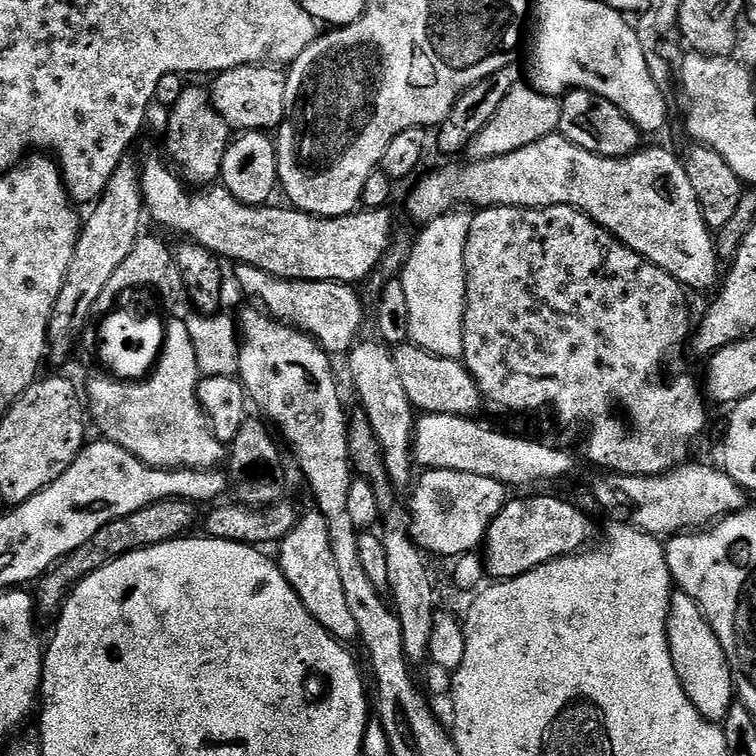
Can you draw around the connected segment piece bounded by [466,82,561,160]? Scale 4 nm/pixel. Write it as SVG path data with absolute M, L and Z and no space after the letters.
M521 82L510 90L510 94L506 94L498 114L494 114L494 118L490 118L490 122L486 122L484 129L468 145L466 152L467 155L470 154L469 157L485 160L491 156L510 154L514 150L522 150L522 146L530 146L530 142L538 142L542 138L553 135L559 129L561 101L557 98L555 100L552 96L543 96L542 93L535 92L532 88L527 88L526 84Z

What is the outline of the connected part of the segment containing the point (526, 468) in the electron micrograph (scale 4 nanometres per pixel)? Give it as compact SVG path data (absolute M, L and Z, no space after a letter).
M450 414L421 415L412 435L412 458L421 469L462 470L466 474L483 474L503 484L524 488L527 484L548 484L560 480L576 468L576 460L560 448L551 448L540 440L511 436L496 428L479 424L479 419Z

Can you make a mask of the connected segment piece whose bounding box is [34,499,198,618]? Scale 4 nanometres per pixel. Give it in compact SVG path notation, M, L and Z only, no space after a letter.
M188 500L156 501L144 509L136 510L129 516L123 516L102 526L102 530L98 530L98 534L94 534L94 538L82 542L82 546L78 546L78 550L74 550L63 560L57 560L39 580L35 581L34 603L37 613L41 617L55 618L59 616L60 609L64 601L68 599L68 593L72 591L76 581L83 580L89 572L98 570L103 564L110 563L116 557L125 556L126 553L133 552L138 547L149 548L167 540L181 539L185 534L191 533L188 531L195 524L197 527L198 524L196 510L198 510L197 505Z

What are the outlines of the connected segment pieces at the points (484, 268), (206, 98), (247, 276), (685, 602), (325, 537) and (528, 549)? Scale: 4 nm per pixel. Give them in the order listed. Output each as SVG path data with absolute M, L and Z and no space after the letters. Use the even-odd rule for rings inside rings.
M502 206L501 208L482 208L473 215L470 222L470 234L466 238L464 247L464 269L466 270L466 306L464 307L464 329L462 330L462 350L464 351L462 363L471 376L476 379L476 389L480 392L480 399L492 412L540 412L543 408L552 407L556 411L556 416L564 424L585 424L588 427L588 456L597 464L597 469L607 470L612 474L622 476L660 476L663 472L669 472L687 461L688 443L696 440L704 432L704 427L708 424L708 408L705 393L696 385L696 380L692 376L676 376L667 384L664 376L660 373L660 367L664 364L664 359L679 346L680 343L687 341L690 336L690 324L688 328L688 300L685 289L666 270L654 266L646 259L640 256L634 250L630 250L621 240L609 234L601 224L591 220L585 212L580 212L577 208L571 206L550 206L549 208L515 208L514 206Z
M185 87L184 93L167 116L168 133L164 136L164 148L168 151L167 159L174 165L175 171L189 185L196 184L192 186L208 186L219 181L222 158L230 143L230 129L213 110L209 93L205 89L203 92L200 88Z
M236 264L234 270L236 284L252 299L249 301L259 305L273 320L311 336L325 352L347 353L353 341L361 335L364 304L353 285L339 284L333 280L283 280L249 264Z
M679 590L673 591L668 606L668 645L678 682L682 682L682 690L686 690L686 698L690 698L690 702L694 702L696 709L708 720L723 721L729 705L734 702L732 671L726 662L722 642L718 642L718 634L714 634L698 602Z
M315 510L309 512L309 516L301 515L293 528L279 541L280 556L278 555L278 563L286 582L290 582L294 594L298 594L298 598L302 598L302 606L306 606L306 610L310 610L314 622L318 622L318 626L322 626L341 644L352 646L352 643L355 645L359 641L360 635L358 634L358 625L356 625L348 603L346 603L346 593L343 590L338 569L336 569L334 563L334 554L330 551L330 530L326 530L326 518L322 518L320 513Z
M528 496L525 500L509 499L500 509L482 543L482 561L487 575L496 580L512 580L516 576L526 574L546 562L556 560L560 556L571 556L583 549L592 536L592 524L588 516L580 508L575 508L568 500L559 500L556 496Z

